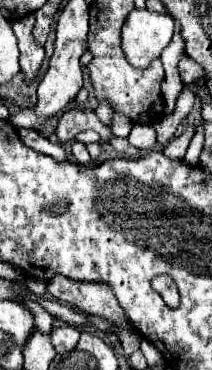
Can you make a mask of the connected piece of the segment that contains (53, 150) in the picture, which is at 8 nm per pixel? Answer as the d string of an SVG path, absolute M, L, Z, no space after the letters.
M20 128L18 134L22 142L29 148L32 148L39 153L49 155L59 162L67 160L67 155L60 144L51 143L41 134L38 134L37 131Z

